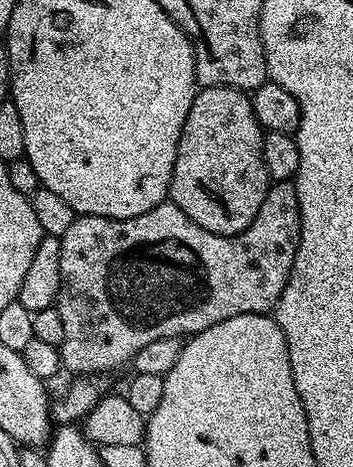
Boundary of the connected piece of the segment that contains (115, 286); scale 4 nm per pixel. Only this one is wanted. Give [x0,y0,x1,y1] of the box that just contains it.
[57,182,301,378]

